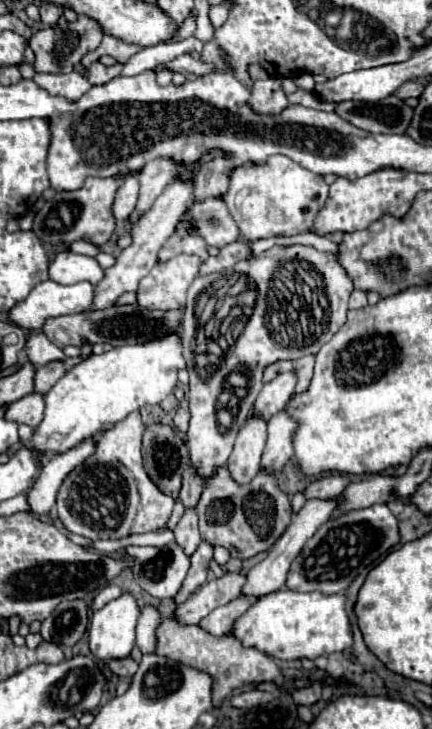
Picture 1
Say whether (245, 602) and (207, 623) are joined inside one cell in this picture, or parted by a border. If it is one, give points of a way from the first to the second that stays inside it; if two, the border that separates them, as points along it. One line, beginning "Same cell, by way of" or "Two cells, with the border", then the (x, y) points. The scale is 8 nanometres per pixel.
Same cell, by way of (225, 610)

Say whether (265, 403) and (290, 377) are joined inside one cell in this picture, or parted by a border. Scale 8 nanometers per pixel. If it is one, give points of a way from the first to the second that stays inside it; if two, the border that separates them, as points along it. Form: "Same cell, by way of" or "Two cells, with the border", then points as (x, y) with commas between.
Same cell, by way of (280, 394)

